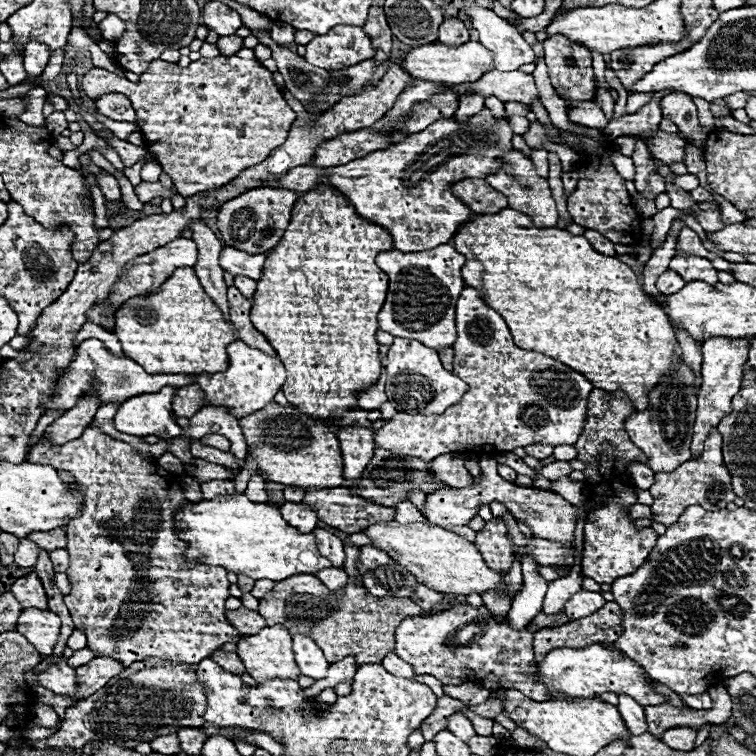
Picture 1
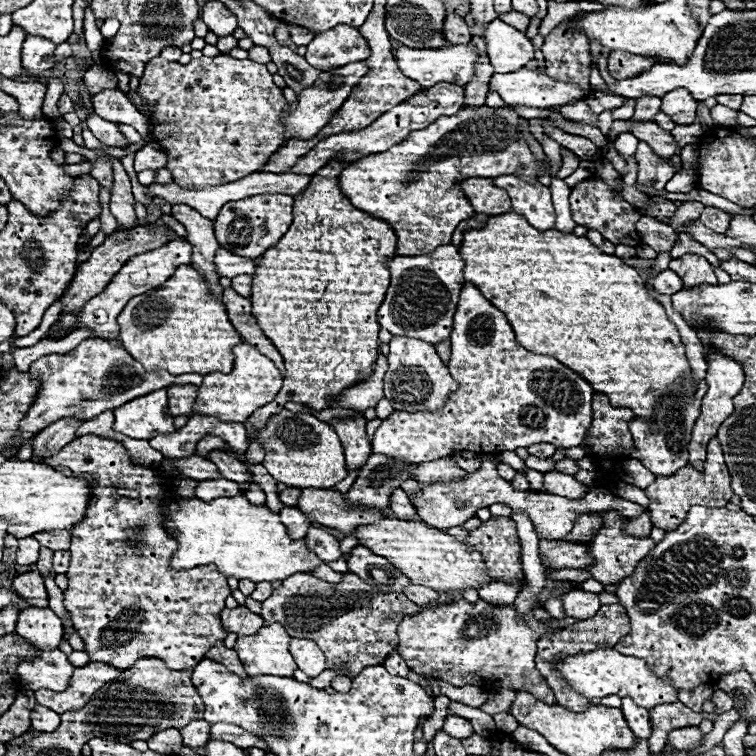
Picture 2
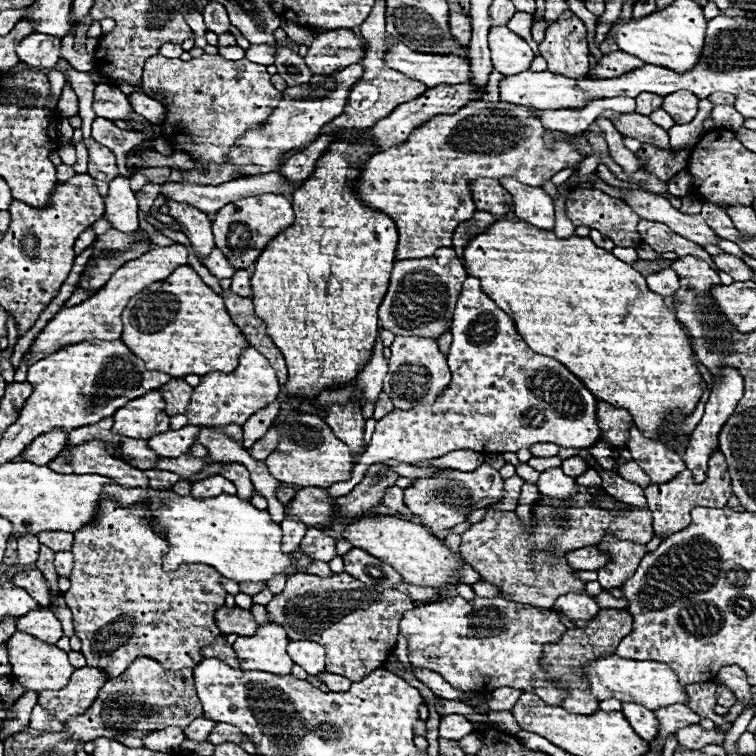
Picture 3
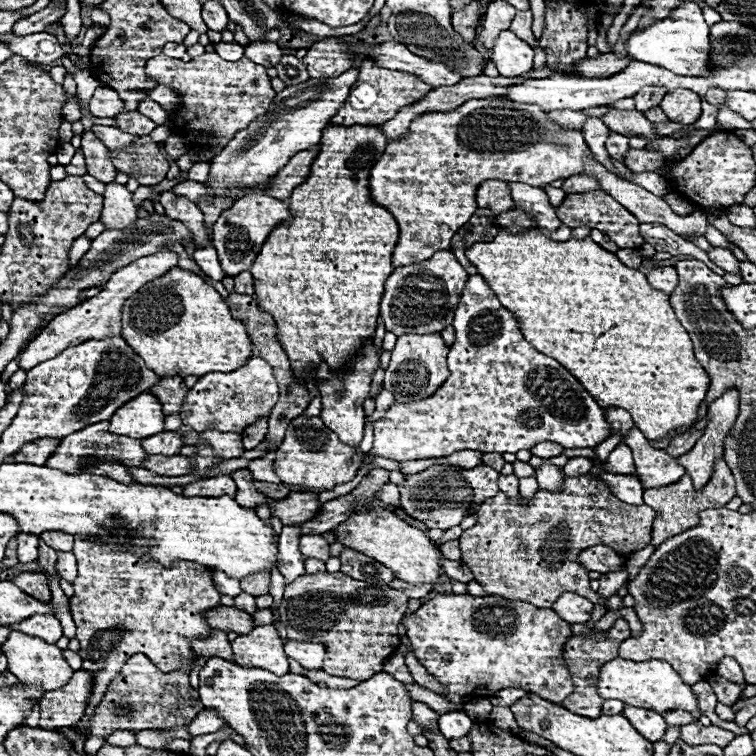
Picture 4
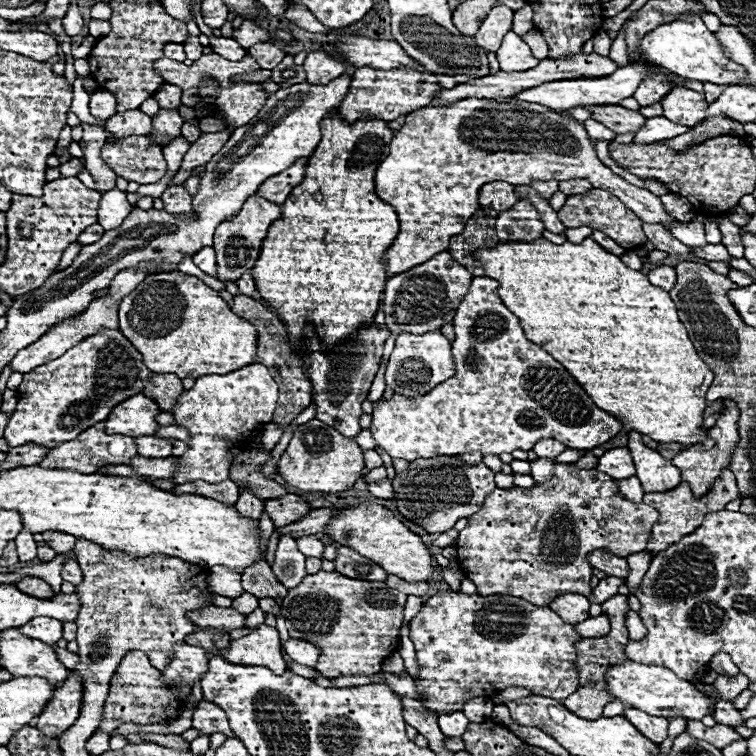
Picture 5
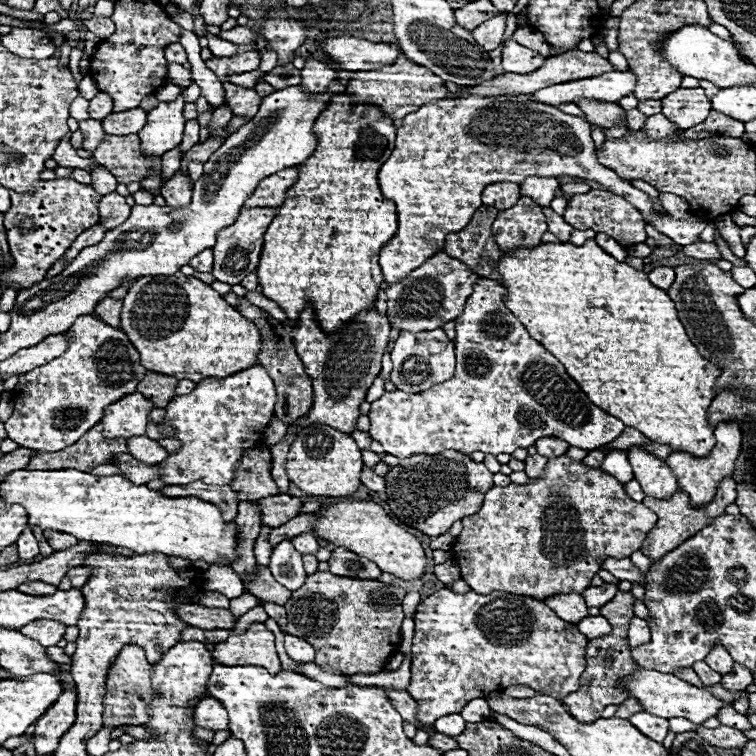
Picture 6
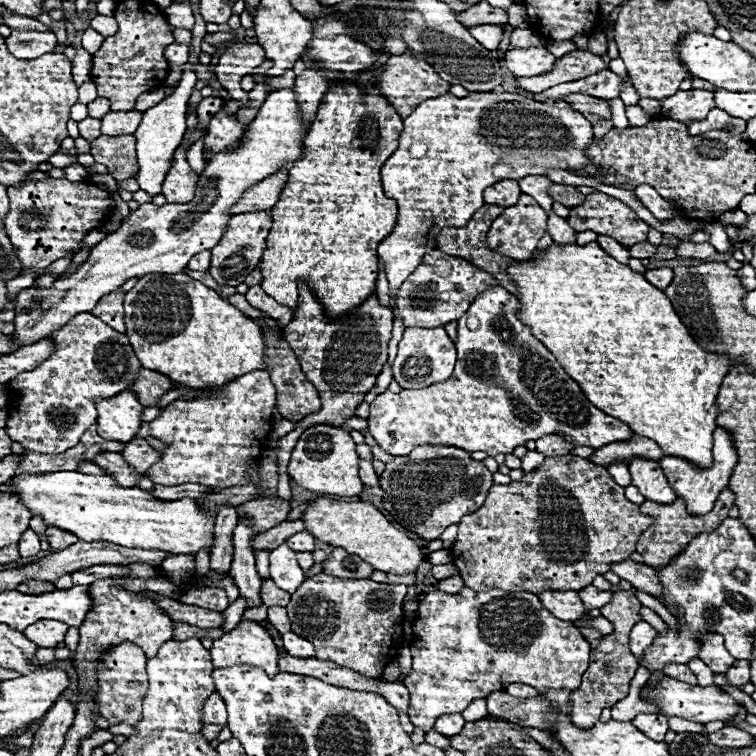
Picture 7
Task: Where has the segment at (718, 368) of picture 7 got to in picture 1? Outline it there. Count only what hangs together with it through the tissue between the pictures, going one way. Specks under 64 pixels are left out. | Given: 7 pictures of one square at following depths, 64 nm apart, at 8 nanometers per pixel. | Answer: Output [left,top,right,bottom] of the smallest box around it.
[454,208,682,412]

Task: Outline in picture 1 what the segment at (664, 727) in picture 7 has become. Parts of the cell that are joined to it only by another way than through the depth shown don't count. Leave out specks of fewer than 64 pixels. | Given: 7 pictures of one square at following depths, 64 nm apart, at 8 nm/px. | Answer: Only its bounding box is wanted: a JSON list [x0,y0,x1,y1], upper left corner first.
[618,696,648,736]

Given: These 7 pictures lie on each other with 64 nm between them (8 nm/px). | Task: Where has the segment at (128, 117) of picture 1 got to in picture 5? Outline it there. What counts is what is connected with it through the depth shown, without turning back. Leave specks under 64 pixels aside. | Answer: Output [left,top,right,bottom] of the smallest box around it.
[90,90,116,120]

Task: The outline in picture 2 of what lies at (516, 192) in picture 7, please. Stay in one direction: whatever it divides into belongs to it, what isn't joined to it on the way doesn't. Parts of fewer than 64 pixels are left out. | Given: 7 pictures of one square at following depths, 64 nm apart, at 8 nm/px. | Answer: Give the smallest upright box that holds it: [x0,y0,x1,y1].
[462,178,510,216]

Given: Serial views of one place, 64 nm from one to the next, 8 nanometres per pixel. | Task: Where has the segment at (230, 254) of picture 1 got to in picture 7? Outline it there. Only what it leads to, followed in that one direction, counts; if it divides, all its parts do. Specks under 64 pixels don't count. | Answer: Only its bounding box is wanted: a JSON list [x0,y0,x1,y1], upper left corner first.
[188,252,210,272]

